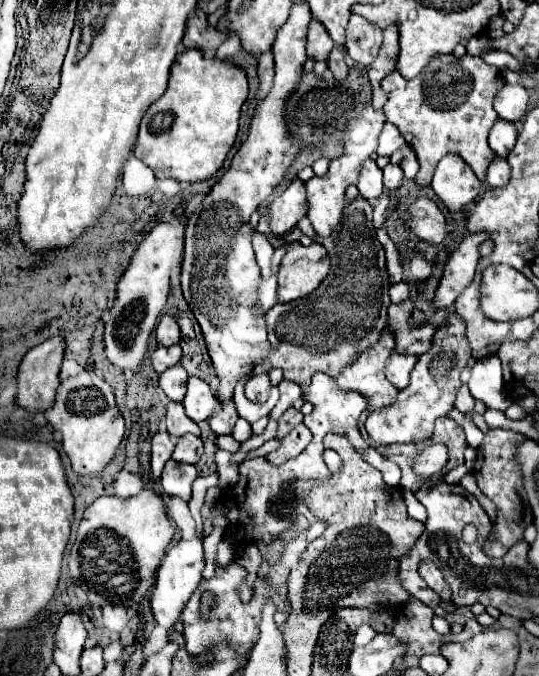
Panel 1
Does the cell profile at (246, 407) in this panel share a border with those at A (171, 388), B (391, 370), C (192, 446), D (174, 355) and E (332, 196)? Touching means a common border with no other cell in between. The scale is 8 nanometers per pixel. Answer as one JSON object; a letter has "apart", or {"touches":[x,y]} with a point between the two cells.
{"A":"apart","B":"apart","C":"apart","D":"apart","E":"apart"}

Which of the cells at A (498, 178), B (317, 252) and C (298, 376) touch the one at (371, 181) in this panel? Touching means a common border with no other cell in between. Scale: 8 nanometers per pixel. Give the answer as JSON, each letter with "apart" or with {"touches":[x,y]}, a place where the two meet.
{"A":"apart","B":"apart","C":{"touches":[366,199]}}

